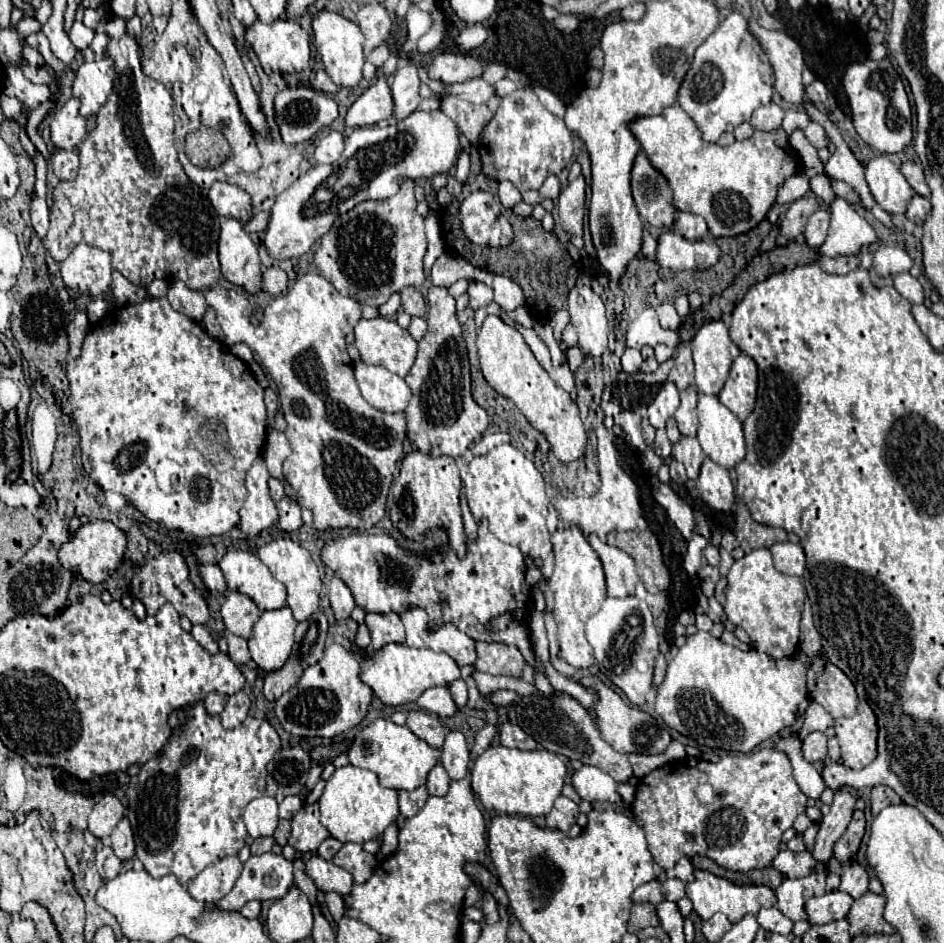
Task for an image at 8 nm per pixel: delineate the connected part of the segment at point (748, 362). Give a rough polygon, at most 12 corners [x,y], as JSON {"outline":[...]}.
{"outline":[[741,353],[717,397],[739,421],[757,397],[757,365]]}

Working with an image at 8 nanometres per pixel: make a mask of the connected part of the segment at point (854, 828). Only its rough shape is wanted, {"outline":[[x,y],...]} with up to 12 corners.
{"outline":[[855,811],[835,843],[839,861],[851,859],[865,833],[865,813]]}

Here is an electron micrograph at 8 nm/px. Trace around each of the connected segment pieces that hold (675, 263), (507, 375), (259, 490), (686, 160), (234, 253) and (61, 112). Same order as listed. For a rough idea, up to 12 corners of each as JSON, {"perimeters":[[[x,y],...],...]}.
{"perimeters":[[[675,231],[657,239],[657,263],[671,271],[709,267],[695,243]],[[489,315],[477,337],[487,383],[571,463],[587,435],[513,325]],[[259,457],[245,479],[239,529],[257,535],[279,519]],[[679,103],[629,123],[677,211],[715,237],[797,173],[783,129],[705,143]],[[225,219],[219,263],[227,281],[261,289],[261,261],[237,219]],[[77,99],[57,109],[51,121],[55,149],[75,151],[87,119]]]}

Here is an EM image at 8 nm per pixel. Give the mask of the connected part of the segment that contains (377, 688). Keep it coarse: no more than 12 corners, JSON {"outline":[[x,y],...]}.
{"outline":[[389,643],[361,657],[385,705],[459,677],[447,653]]}

